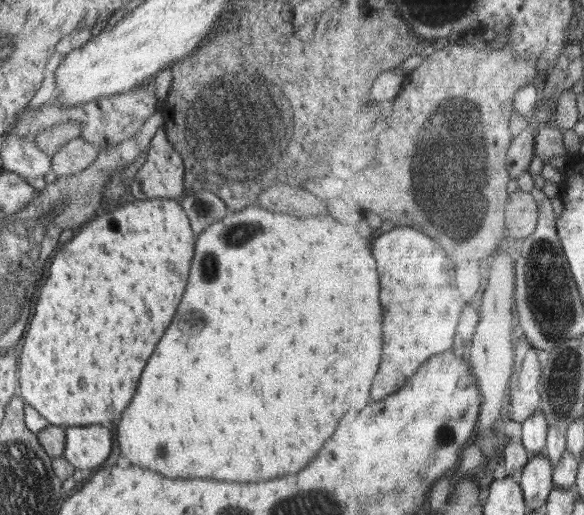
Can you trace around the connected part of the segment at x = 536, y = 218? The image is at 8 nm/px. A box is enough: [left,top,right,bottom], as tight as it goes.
[507,190,542,242]

